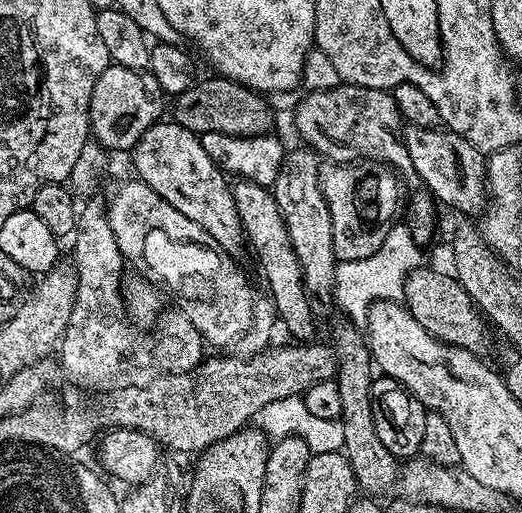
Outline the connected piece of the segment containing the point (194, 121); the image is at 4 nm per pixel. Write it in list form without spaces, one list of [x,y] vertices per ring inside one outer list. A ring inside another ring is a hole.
[[[214,76],[196,81],[185,92],[174,95],[175,114],[173,121],[181,124],[181,128],[189,128],[194,134],[221,132],[231,136],[257,136],[266,134],[272,129],[275,114],[266,102],[264,95],[258,90],[250,90],[240,82],[231,78]]]

